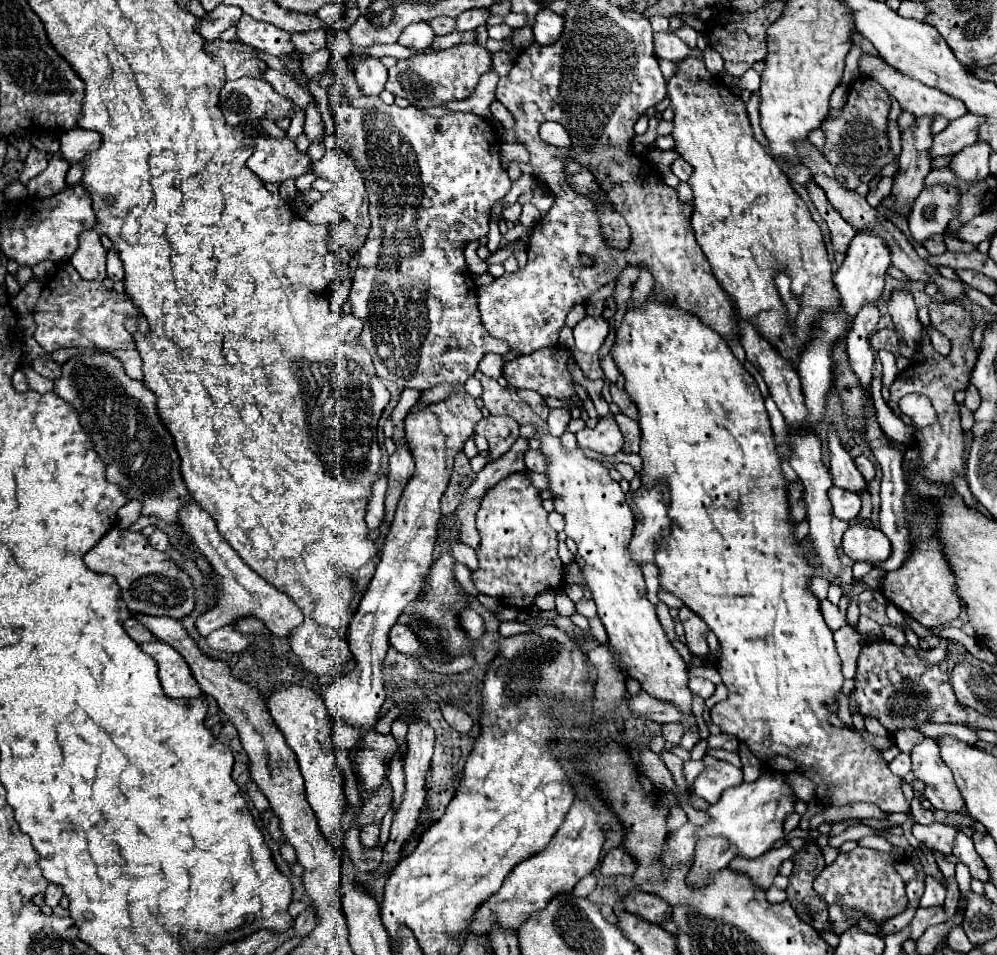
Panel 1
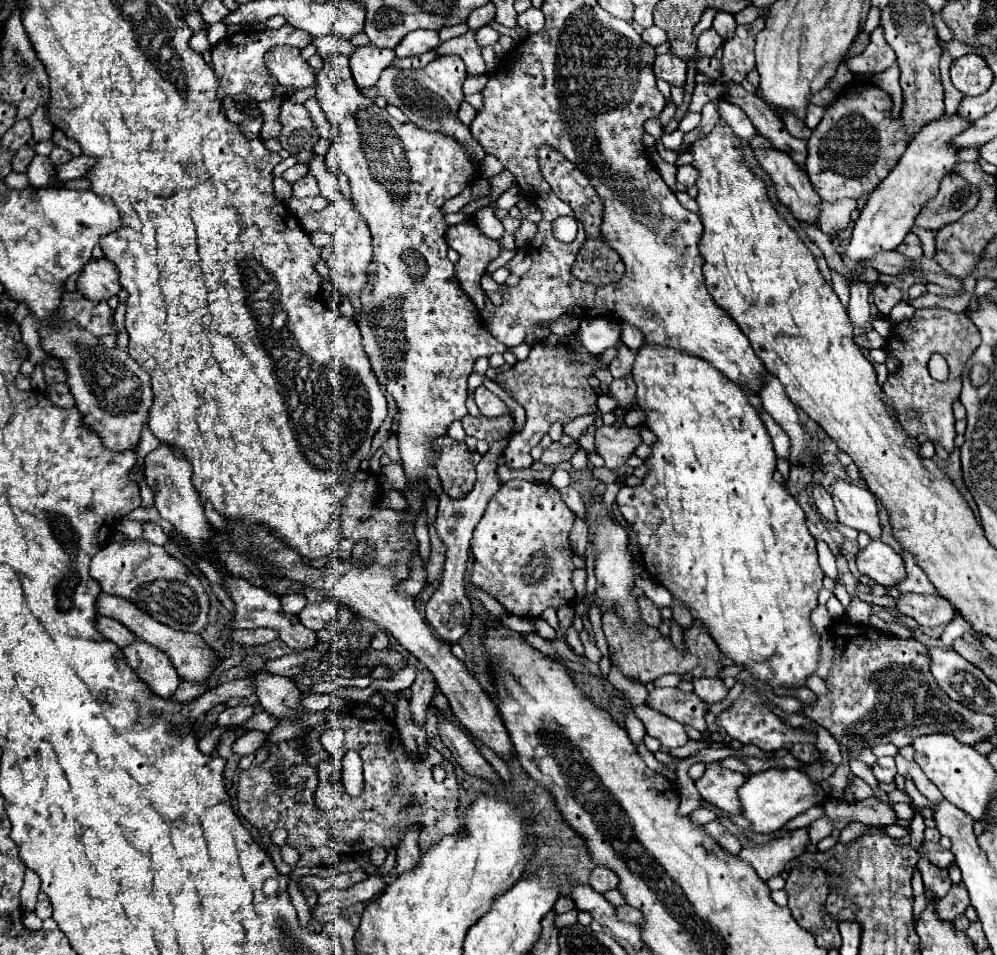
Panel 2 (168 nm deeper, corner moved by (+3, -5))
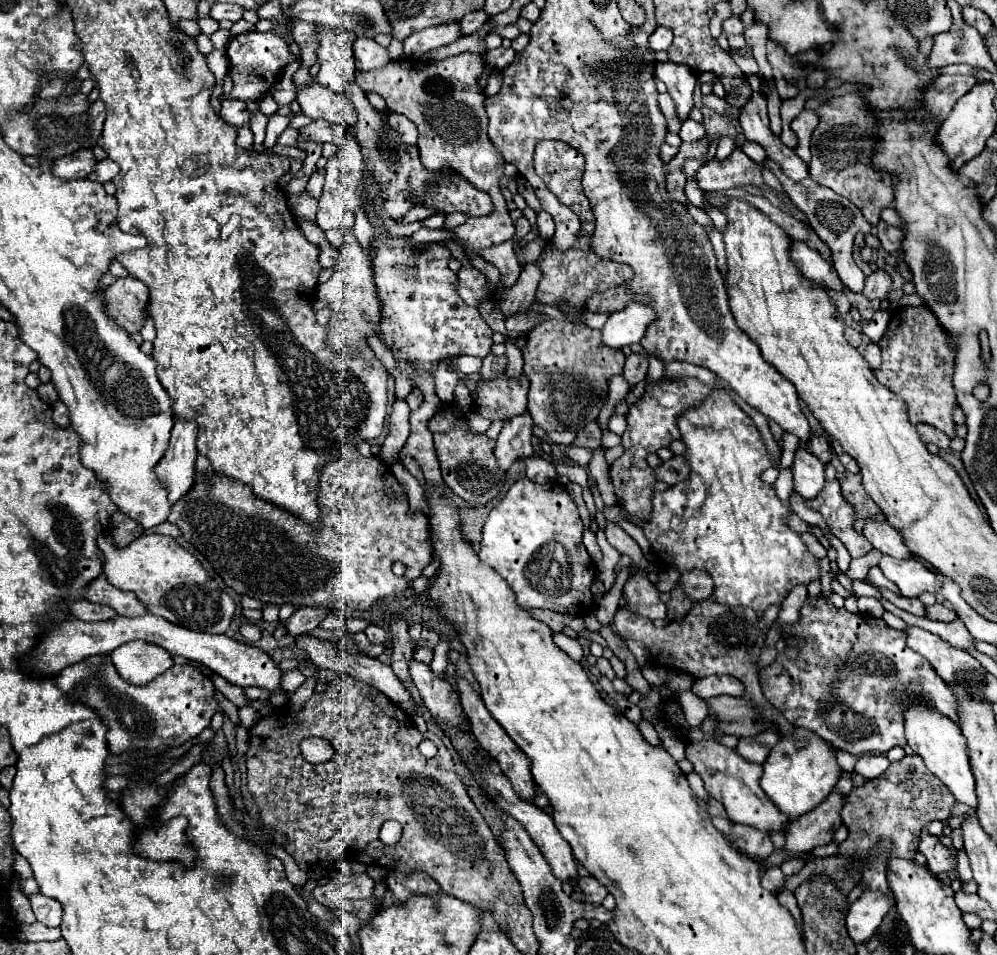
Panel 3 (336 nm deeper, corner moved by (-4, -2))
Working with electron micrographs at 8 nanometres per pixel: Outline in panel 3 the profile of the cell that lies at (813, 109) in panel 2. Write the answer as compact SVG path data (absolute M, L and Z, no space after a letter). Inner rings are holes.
M802 110L790 124L790 128L796 132L798 136L798 146L796 146L796 154L808 164L810 162L810 136L812 130L816 130L816 110Z

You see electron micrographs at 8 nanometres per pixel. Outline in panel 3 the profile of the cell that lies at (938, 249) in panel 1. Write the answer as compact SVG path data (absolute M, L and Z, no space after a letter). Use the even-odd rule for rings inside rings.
M884 220L878 222L878 238L882 242L882 248L886 252L896 252L902 250L902 242L904 242L904 232L898 226L890 226Z

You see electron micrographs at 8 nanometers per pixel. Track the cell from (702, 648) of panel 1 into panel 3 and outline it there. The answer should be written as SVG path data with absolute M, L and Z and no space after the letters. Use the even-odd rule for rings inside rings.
M692 570L688 574L680 576L682 590L688 600L706 600L712 594L712 578L706 576L706 572Z

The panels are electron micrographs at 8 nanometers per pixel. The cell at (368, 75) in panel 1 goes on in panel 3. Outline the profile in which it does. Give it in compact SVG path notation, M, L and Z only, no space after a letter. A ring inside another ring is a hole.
M356 38L354 58L358 70L378 70L390 62L388 48L376 44L372 38Z

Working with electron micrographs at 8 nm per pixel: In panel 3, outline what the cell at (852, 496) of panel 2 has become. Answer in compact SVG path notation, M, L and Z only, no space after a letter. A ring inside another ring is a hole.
M866 518L864 536L876 550L880 550L884 554L890 554L894 558L910 558L912 556L910 550L904 546L900 532L896 528L892 528L888 522L876 522L872 518Z

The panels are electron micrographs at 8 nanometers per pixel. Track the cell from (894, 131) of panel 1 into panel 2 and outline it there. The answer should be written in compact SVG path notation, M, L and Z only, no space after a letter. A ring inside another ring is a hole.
M897 62L885 71L875 74L873 77L874 85L883 89L891 96L893 101L891 114L893 118L897 118L900 115L903 105L902 89L899 80L900 69Z

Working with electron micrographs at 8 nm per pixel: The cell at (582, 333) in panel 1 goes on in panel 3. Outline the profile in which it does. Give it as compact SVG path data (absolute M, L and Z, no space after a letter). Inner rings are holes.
M632 302L624 310L610 314L602 328L604 346L622 348L622 346L640 342L648 322L652 322L654 318L656 318L654 310L650 306L644 306L638 302Z

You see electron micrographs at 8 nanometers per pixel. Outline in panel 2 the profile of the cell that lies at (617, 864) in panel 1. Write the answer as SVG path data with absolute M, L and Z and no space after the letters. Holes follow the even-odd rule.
M595 867L591 877L589 877L589 885L597 891L597 893L607 893L611 889L617 889L619 881L617 881L617 875L605 867Z

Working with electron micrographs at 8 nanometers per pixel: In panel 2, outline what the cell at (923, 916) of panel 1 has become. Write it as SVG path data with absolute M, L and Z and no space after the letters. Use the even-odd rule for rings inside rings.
M961 881L961 883L951 885L949 893L937 903L937 915L943 921L953 921L955 917L963 915L967 907L969 907L969 893Z

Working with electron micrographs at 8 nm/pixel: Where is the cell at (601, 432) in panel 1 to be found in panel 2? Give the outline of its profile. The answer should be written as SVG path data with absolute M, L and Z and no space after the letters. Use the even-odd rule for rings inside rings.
M643 425L639 427L599 427L595 431L595 445L597 445L597 453L605 459L605 467L611 469L611 471L617 471L619 467L623 467L627 463L627 459L635 453L637 445L641 443L641 437L639 437L639 431L643 429Z

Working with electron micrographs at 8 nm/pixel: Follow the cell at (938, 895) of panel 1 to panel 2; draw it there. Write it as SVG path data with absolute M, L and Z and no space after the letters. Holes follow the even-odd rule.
M921 857L917 861L917 869L921 871L923 875L923 883L925 883L925 889L935 893L937 897L945 897L945 893L949 891L951 887L951 879L949 879L949 873L947 869L941 869L937 865L933 865L927 857Z

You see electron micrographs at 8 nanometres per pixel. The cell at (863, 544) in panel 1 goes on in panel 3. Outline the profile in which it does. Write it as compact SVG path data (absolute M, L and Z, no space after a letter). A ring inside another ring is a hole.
M882 554L878 568L888 580L892 580L904 598L914 598L922 592L936 592L938 582L934 572L930 572L918 558L892 558Z

